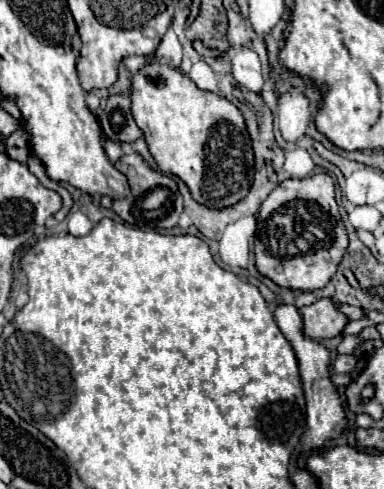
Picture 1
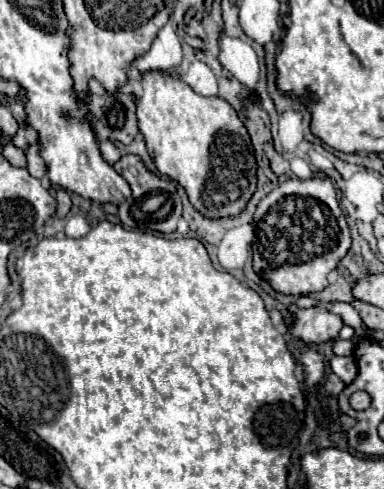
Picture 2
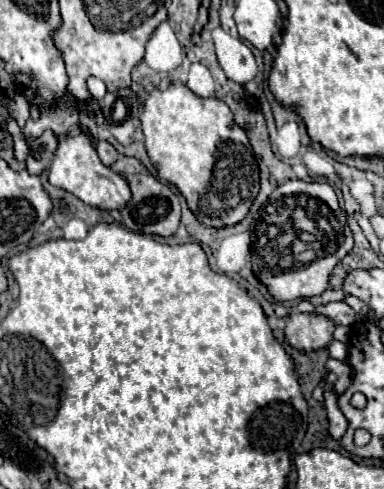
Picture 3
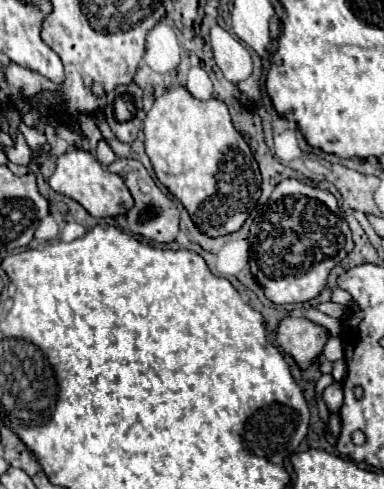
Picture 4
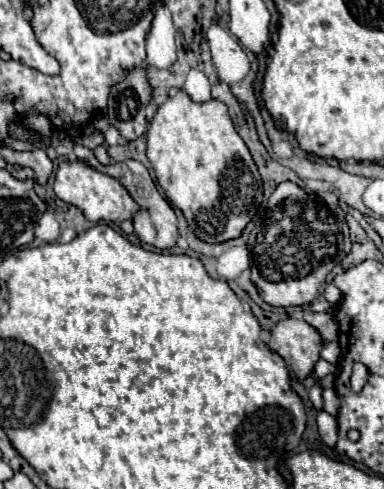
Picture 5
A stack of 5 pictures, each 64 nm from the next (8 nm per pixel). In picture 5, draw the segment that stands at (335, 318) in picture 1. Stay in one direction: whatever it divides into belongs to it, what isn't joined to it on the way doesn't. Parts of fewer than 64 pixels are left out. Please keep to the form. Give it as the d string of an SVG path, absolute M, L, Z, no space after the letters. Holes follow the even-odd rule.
M286 318L272 328L268 348L280 354L296 380L302 382L312 374L316 360L320 360L322 338L304 320Z

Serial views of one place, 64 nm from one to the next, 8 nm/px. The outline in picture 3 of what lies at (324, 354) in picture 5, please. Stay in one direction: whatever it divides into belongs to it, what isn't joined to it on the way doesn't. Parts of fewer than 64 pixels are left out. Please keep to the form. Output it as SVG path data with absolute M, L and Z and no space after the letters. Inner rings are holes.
M336 341L330 343L330 346L328 346L328 352L330 358L334 358L337 360L345 360L348 356L348 345L346 343L343 343L341 341Z

